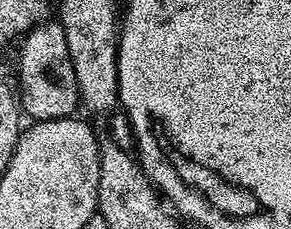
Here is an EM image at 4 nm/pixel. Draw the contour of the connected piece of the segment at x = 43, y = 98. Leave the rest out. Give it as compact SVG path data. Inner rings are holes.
M61 23L36 24L24 33L21 42L21 49L17 52L16 87L19 89L19 103L24 115L33 122L72 117L76 113L73 111L81 104L81 91L67 48L67 34Z

